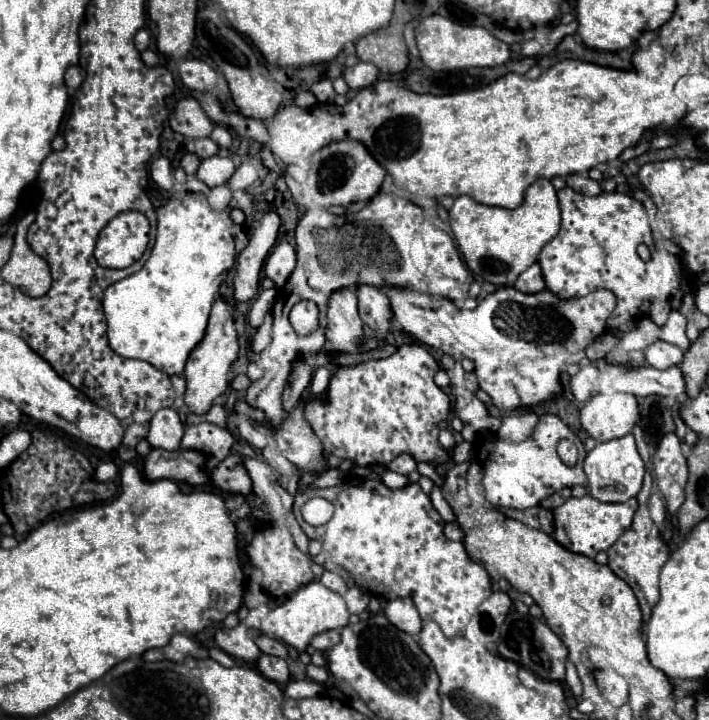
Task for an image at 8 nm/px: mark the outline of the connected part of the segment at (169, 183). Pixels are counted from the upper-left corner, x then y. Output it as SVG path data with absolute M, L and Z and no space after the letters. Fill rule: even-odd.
M157 158L153 164L151 164L151 180L167 190L167 192L173 192L175 190L175 180L173 180L173 172L171 172L171 164L167 158Z

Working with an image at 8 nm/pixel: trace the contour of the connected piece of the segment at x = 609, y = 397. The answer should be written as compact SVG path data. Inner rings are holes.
M593 394L581 408L581 428L599 442L621 438L640 420L633 394Z

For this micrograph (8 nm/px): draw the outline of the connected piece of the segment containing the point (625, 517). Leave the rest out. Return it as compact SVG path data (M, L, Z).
M589 492L581 498L571 496L561 506L553 508L553 538L567 546L571 552L595 558L599 550L609 550L615 540L631 526L631 518L637 510L637 502L629 500L627 504L607 504L593 498Z

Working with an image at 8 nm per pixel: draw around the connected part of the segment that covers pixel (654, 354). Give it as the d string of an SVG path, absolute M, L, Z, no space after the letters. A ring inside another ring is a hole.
M655 340L645 348L645 358L653 368L665 370L669 366L675 366L683 360L683 350L675 344L669 344L665 340Z

